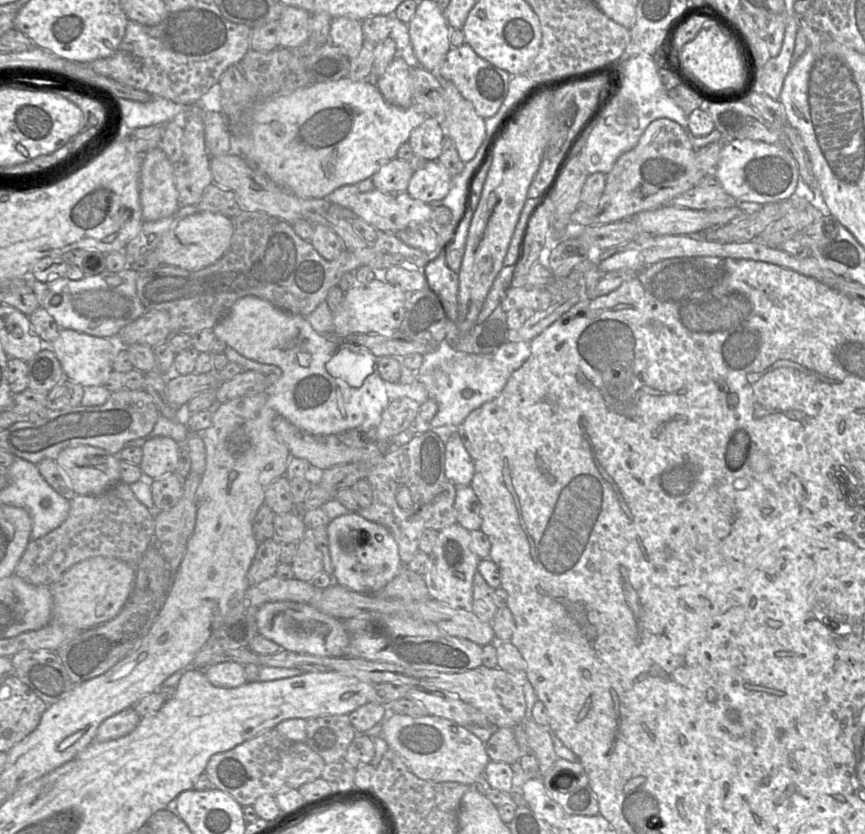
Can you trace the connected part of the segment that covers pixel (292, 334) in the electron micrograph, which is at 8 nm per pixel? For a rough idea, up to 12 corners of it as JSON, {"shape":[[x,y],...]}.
{"shape":[[252,295],[212,328],[275,365],[277,415],[308,433],[377,428],[377,357]]}

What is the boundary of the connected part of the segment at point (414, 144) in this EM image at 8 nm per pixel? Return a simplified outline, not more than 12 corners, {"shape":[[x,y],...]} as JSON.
{"shape":[[427,117],[407,143],[415,156],[438,159],[445,137],[440,122]]}

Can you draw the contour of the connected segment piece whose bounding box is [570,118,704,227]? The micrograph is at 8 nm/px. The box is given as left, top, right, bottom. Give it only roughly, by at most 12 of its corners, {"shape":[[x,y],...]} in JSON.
{"shape":[[676,122],[649,124],[606,174],[591,227],[666,206],[703,179]]}

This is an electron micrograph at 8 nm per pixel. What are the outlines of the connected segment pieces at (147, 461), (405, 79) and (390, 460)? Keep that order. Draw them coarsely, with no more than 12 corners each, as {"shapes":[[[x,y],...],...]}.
{"shapes":[[[157,436],[141,446],[143,478],[173,473],[180,444]],[[395,57],[377,78],[383,98],[412,106],[411,67]],[[434,432],[390,448],[356,512],[386,527],[403,566],[423,530],[457,523]]]}

